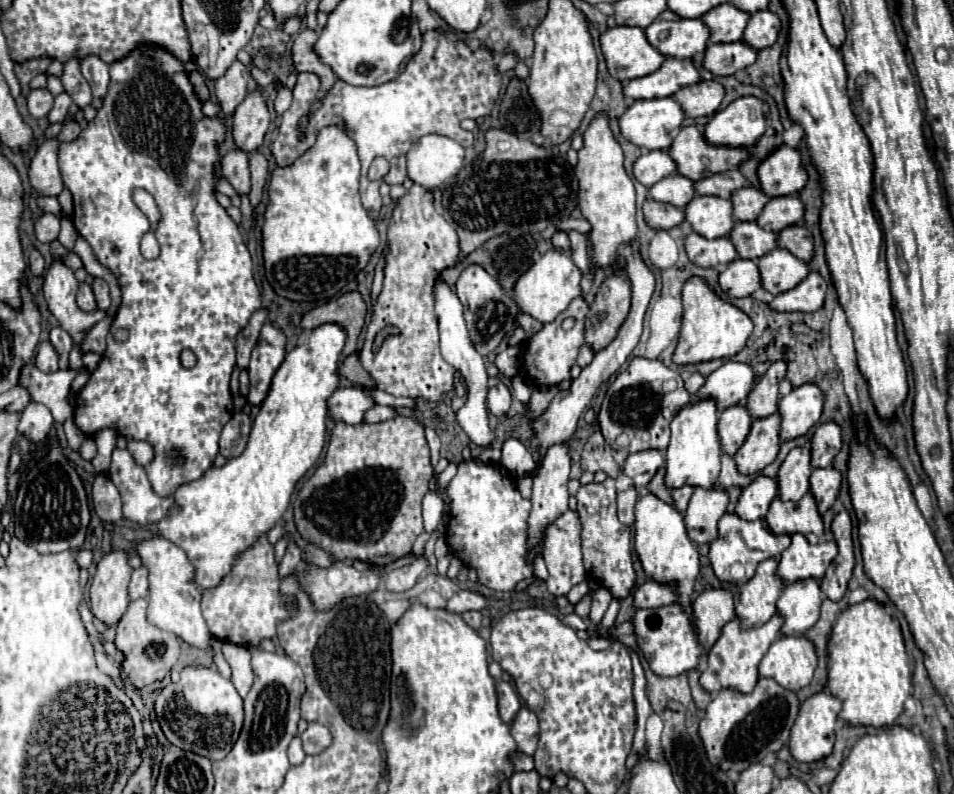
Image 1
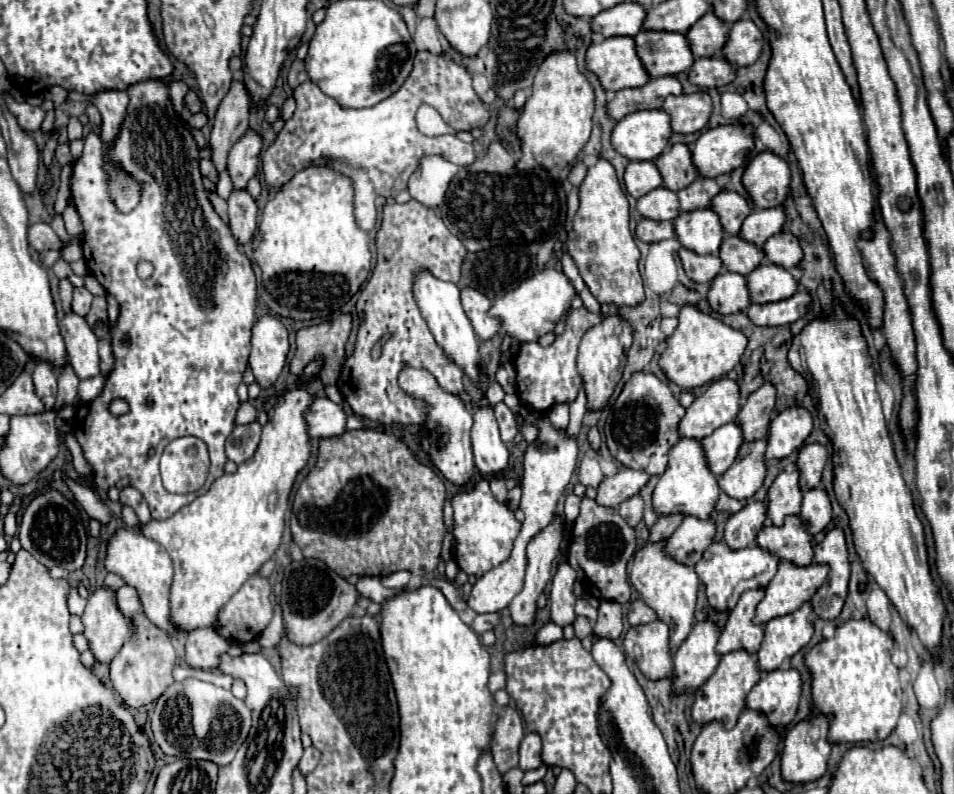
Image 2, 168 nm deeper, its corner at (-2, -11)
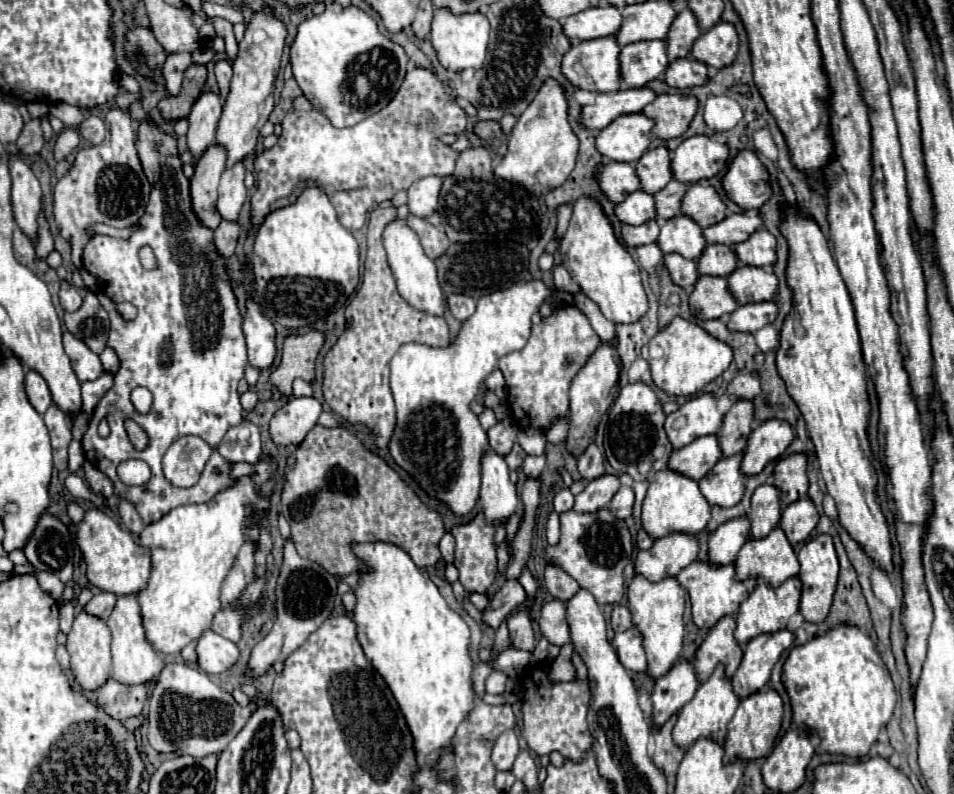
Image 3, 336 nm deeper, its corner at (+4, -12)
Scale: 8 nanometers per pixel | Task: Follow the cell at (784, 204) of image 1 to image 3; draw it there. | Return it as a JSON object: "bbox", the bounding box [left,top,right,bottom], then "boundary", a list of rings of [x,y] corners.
{"bbox":[702,211,762,245],"boundary":[[[746,211],[738,215],[724,217],[718,225],[710,225],[710,229],[702,229],[702,235],[708,243],[724,243],[734,245],[746,241],[756,229],[762,227],[762,219],[758,211]]]}

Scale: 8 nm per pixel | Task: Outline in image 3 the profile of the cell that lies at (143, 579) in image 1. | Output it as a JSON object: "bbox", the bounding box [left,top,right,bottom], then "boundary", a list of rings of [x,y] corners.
{"bbox":[84,591,116,619],"boundary":[[[100,591],[96,593],[86,605],[84,605],[84,611],[94,615],[94,617],[100,617],[100,619],[108,619],[112,609],[116,605],[116,595],[114,593],[106,593],[106,591]]]}

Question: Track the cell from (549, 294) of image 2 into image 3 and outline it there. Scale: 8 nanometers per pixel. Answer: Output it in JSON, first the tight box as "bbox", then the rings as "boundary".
{"bbox":[388,281,550,517],"boundary":[[[542,281],[518,283],[512,285],[510,289],[482,295],[476,303],[474,315],[470,315],[462,323],[460,333],[456,335],[454,341],[450,341],[448,347],[434,349],[428,345],[406,343],[398,349],[398,353],[390,363],[390,371],[392,371],[390,387],[394,393],[396,413],[398,413],[396,429],[388,445],[392,461],[398,467],[402,467],[420,485],[420,489],[428,493],[428,497],[438,499],[458,517],[468,515],[478,501],[480,461],[488,449],[488,435],[482,429],[478,417],[470,411],[470,403],[476,399],[484,379],[498,365],[498,359],[526,345],[532,327],[532,315],[540,309],[540,305],[548,295],[550,289]]]}

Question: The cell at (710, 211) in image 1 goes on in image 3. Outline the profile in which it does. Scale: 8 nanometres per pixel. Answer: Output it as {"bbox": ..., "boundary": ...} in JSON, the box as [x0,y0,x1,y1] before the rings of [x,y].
{"bbox":[656,215,706,261],"boundary":[[[678,215],[668,219],[660,229],[656,245],[662,249],[662,253],[680,253],[686,259],[696,261],[706,247],[706,239],[702,237],[698,223],[694,223],[690,217]]]}

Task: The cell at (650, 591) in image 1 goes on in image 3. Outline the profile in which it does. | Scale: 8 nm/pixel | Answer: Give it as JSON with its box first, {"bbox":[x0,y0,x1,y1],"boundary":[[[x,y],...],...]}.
{"bbox":[612,605,632,633],"boundary":[[[616,605],[612,611],[612,629],[618,633],[618,631],[626,631],[630,627],[632,627],[632,615],[630,615],[628,607]]]}

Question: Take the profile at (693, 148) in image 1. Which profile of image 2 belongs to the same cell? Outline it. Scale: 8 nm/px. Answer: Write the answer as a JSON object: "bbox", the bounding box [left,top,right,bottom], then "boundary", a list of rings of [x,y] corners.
{"bbox":[654,144,700,192],"boundary":[[[674,144],[664,154],[660,154],[654,164],[664,178],[664,186],[674,192],[688,188],[688,184],[700,178],[698,168],[692,162],[692,152],[686,144]]]}

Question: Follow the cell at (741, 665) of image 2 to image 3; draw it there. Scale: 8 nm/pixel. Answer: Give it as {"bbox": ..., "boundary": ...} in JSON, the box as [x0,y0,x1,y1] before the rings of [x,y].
{"bbox":[672,665,738,749],"boundary":[[[718,665],[714,669],[714,673],[710,675],[710,679],[698,687],[694,699],[680,709],[678,721],[676,721],[674,731],[672,731],[674,743],[682,749],[688,749],[698,737],[710,737],[714,743],[724,745],[726,725],[728,725],[730,717],[734,715],[736,707],[738,707],[738,697],[732,689],[732,681],[730,681],[730,677],[724,675],[724,665]]]}

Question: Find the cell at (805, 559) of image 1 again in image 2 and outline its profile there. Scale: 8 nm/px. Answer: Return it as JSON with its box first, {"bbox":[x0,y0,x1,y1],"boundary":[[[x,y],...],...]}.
{"bbox":[754,560,828,624],"boundary":[[[782,560],[776,576],[766,586],[764,600],[756,608],[754,622],[766,624],[776,616],[794,612],[800,604],[804,604],[816,594],[816,590],[828,576],[828,570],[828,564],[796,566],[794,562]]]}

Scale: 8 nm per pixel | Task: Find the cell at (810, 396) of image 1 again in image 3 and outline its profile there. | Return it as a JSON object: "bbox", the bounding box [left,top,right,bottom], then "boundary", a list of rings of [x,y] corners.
{"bbox":[740,419,794,475],"boundary":[[[780,419],[764,421],[760,427],[756,427],[750,433],[746,441],[746,449],[740,465],[742,473],[744,475],[760,473],[768,461],[778,459],[786,451],[792,439],[794,439],[794,431],[790,423]]]}

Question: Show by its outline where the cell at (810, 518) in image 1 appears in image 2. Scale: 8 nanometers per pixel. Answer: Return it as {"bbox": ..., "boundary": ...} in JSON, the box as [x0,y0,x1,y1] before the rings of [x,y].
{"bbox":[758,516,814,566],"boundary":[[[786,516],[782,526],[766,524],[758,534],[758,546],[798,566],[814,562],[814,538],[800,516]]]}

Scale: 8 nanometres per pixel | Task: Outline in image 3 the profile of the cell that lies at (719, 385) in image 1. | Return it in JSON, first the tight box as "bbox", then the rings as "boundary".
{"bbox":[666,393,722,449],"boundary":[[[706,393],[666,417],[666,433],[674,449],[680,449],[704,435],[716,435],[722,415],[716,409],[716,397]]]}

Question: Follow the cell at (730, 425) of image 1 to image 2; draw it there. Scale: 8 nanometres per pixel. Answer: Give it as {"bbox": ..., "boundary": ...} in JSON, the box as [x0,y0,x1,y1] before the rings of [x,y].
{"bbox":[702,422,744,474],"boundary":[[[738,422],[724,424],[716,432],[706,436],[702,440],[702,446],[704,446],[706,458],[708,458],[710,470],[714,474],[724,474],[734,464],[742,442],[744,442],[744,436],[742,436]]]}

